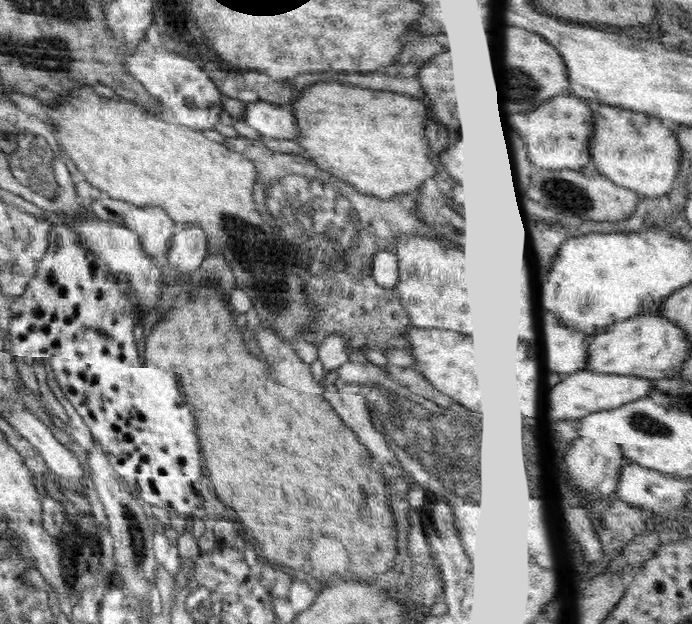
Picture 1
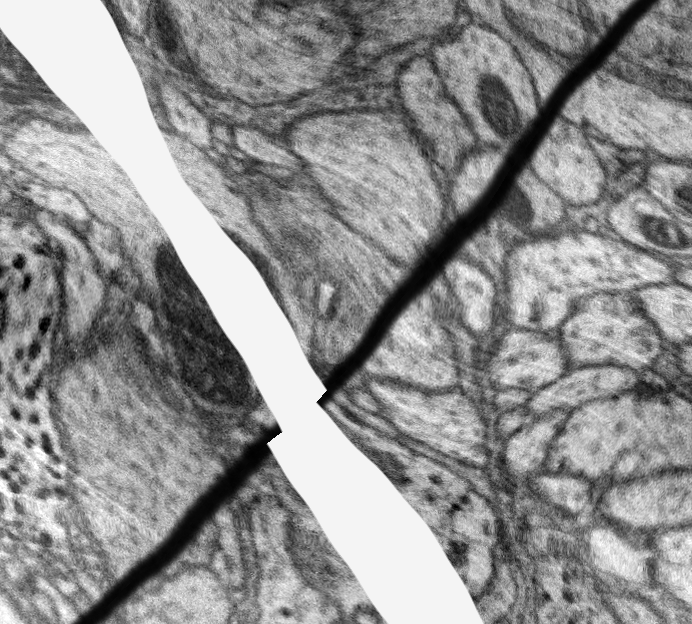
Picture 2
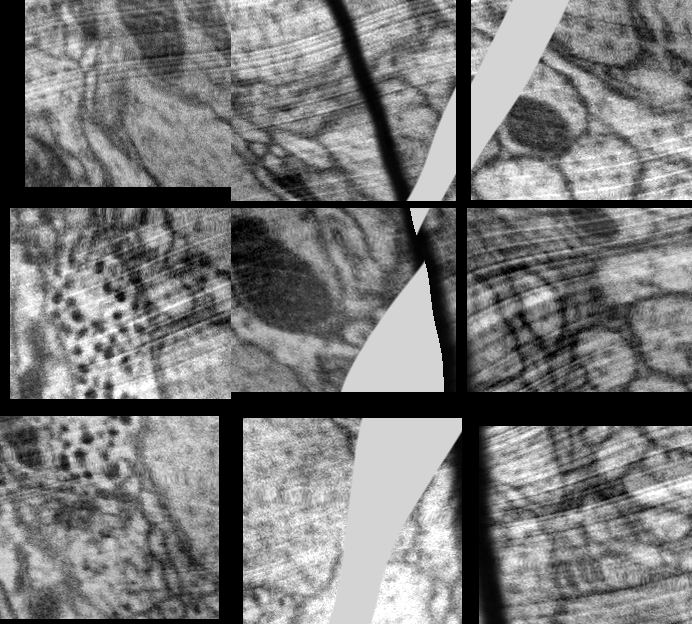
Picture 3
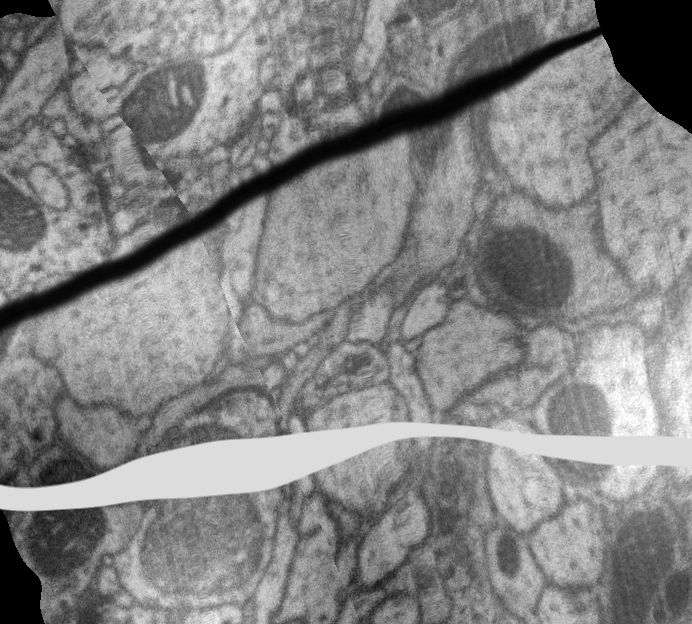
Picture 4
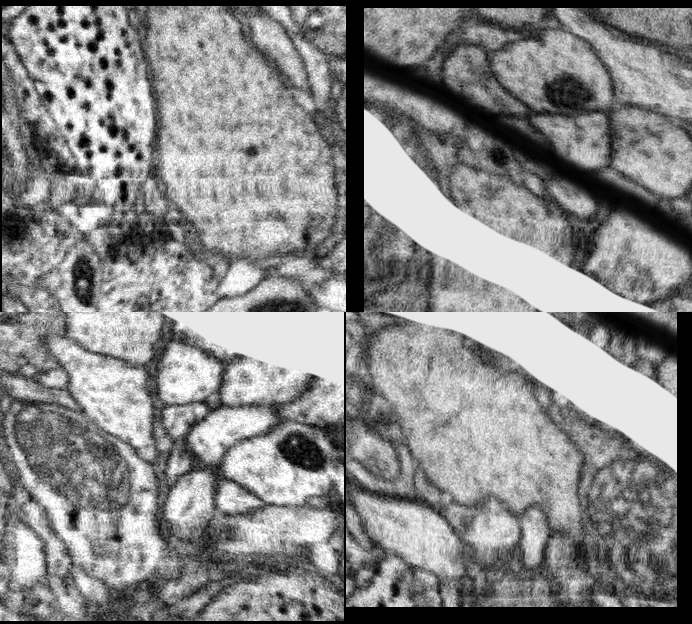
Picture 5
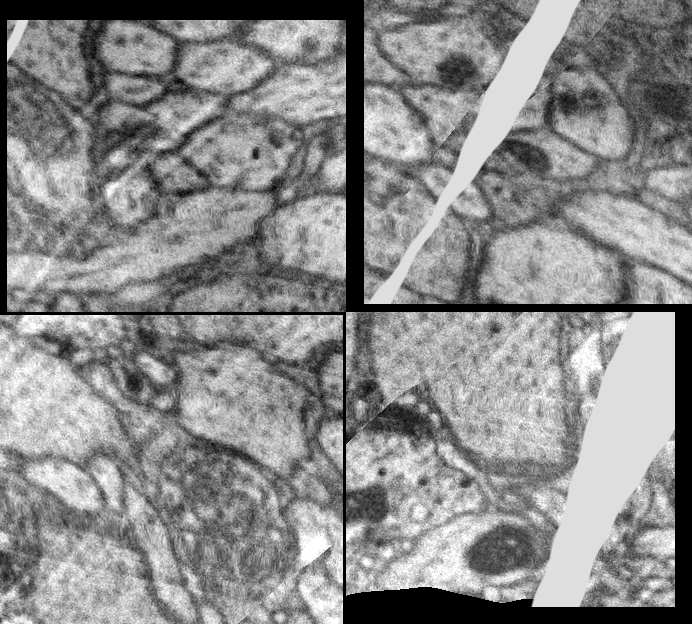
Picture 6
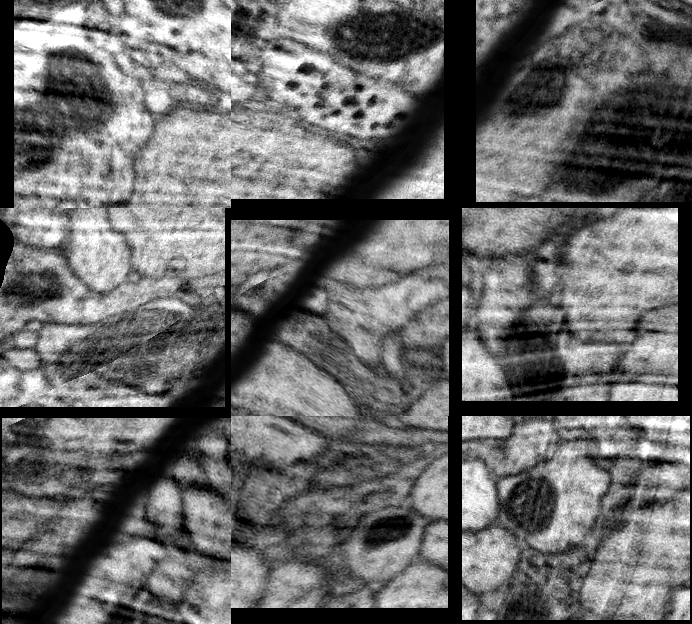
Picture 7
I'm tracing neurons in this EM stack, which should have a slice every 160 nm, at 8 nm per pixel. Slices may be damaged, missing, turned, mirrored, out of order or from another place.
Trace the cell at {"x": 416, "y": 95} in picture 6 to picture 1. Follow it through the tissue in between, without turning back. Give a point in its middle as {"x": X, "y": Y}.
{"x": 556, "y": 133}

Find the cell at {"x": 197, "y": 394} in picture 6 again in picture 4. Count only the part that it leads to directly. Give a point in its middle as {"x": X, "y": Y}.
{"x": 462, "y": 350}

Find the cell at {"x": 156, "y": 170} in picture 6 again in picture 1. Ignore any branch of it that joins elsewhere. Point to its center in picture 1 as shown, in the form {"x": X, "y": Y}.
{"x": 651, "y": 492}

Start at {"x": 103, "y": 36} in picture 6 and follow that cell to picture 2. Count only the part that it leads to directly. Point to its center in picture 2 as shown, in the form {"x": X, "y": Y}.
{"x": 516, "y": 360}

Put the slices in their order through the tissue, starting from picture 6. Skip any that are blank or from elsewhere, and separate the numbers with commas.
6, 5, 1, 2, 3, 7, 4

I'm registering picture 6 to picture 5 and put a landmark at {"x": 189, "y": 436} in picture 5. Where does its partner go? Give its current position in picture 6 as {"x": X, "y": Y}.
{"x": 160, "y": 110}

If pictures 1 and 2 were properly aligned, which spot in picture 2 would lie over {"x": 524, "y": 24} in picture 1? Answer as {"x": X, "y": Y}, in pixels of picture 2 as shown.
{"x": 505, "y": 36}

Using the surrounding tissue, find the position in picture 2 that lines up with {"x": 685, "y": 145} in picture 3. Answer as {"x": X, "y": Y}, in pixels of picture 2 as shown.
{"x": 583, "y": 109}

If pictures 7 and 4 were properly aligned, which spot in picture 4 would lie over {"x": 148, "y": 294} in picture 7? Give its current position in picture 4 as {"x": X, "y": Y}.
{"x": 158, "y": 425}

